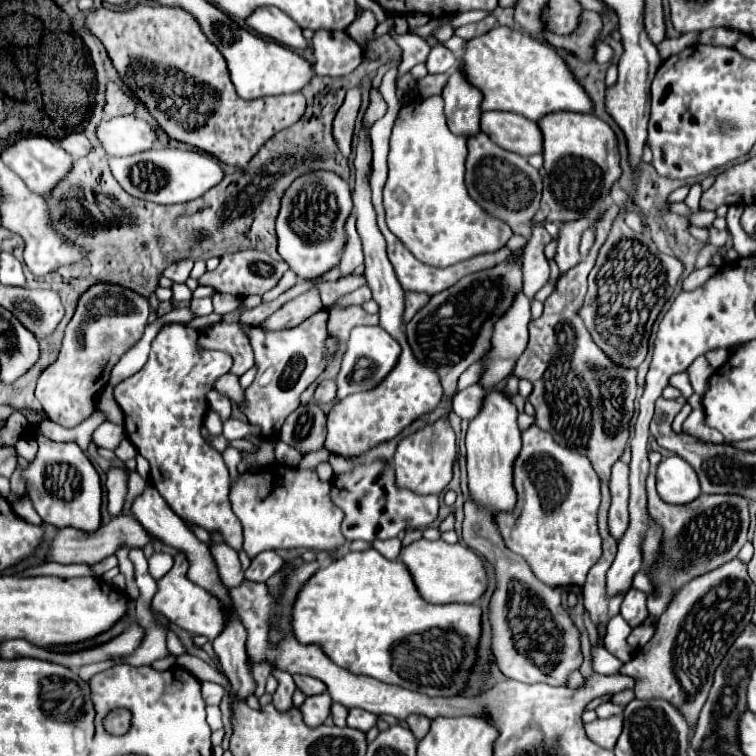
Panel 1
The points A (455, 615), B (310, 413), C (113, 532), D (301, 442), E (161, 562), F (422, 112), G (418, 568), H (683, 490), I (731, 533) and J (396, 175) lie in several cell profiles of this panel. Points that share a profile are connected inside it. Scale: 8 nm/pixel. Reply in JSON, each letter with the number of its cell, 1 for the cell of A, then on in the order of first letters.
{"A":1,"B":2,"C":3,"D":2,"E":4,"F":5,"G":6,"H":7,"I":8,"J":5}

